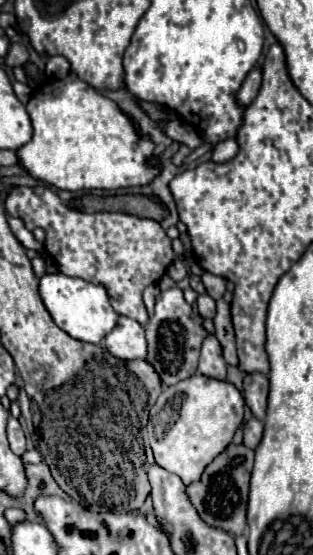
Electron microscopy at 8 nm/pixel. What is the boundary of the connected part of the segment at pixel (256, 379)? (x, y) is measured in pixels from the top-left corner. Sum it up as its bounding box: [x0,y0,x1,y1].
[244,372,268,420]

